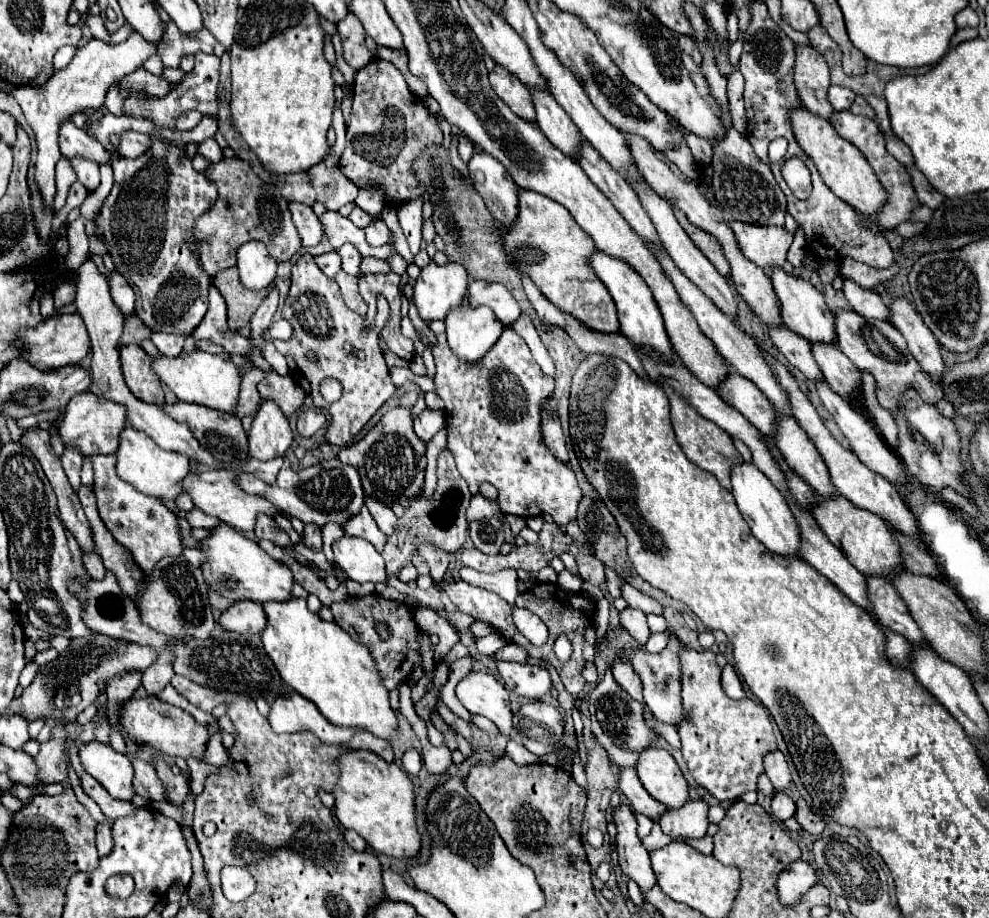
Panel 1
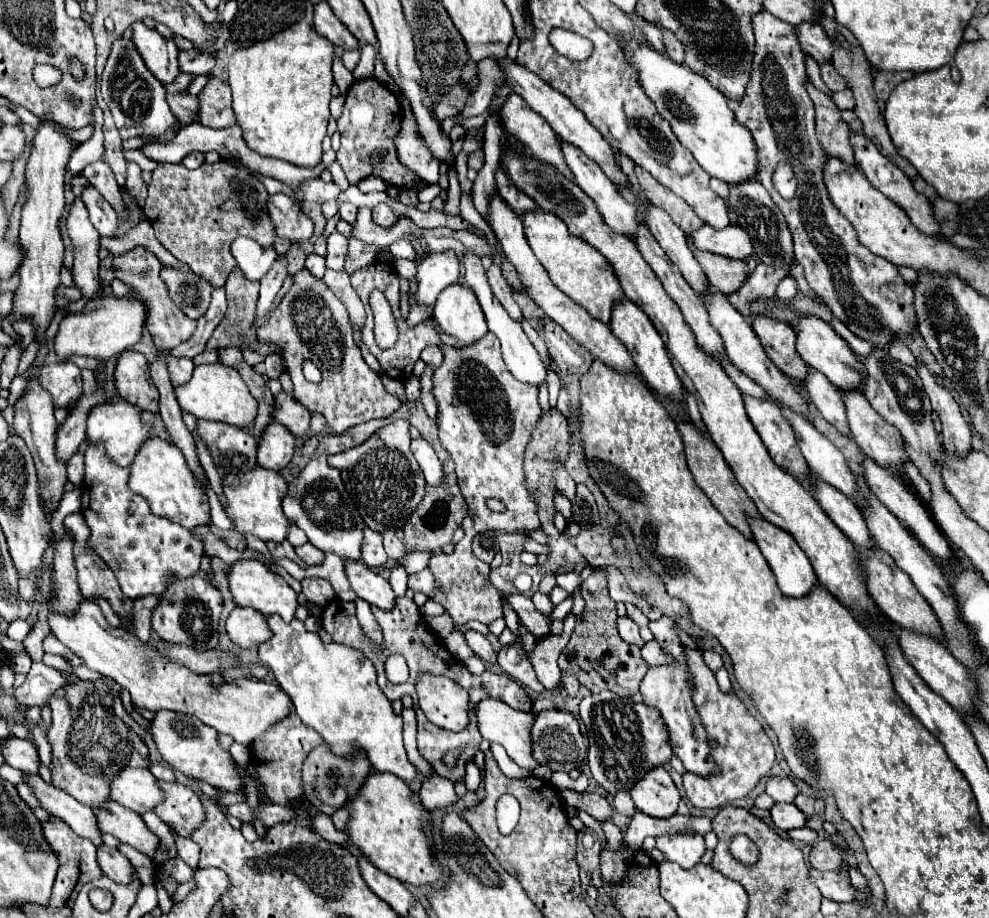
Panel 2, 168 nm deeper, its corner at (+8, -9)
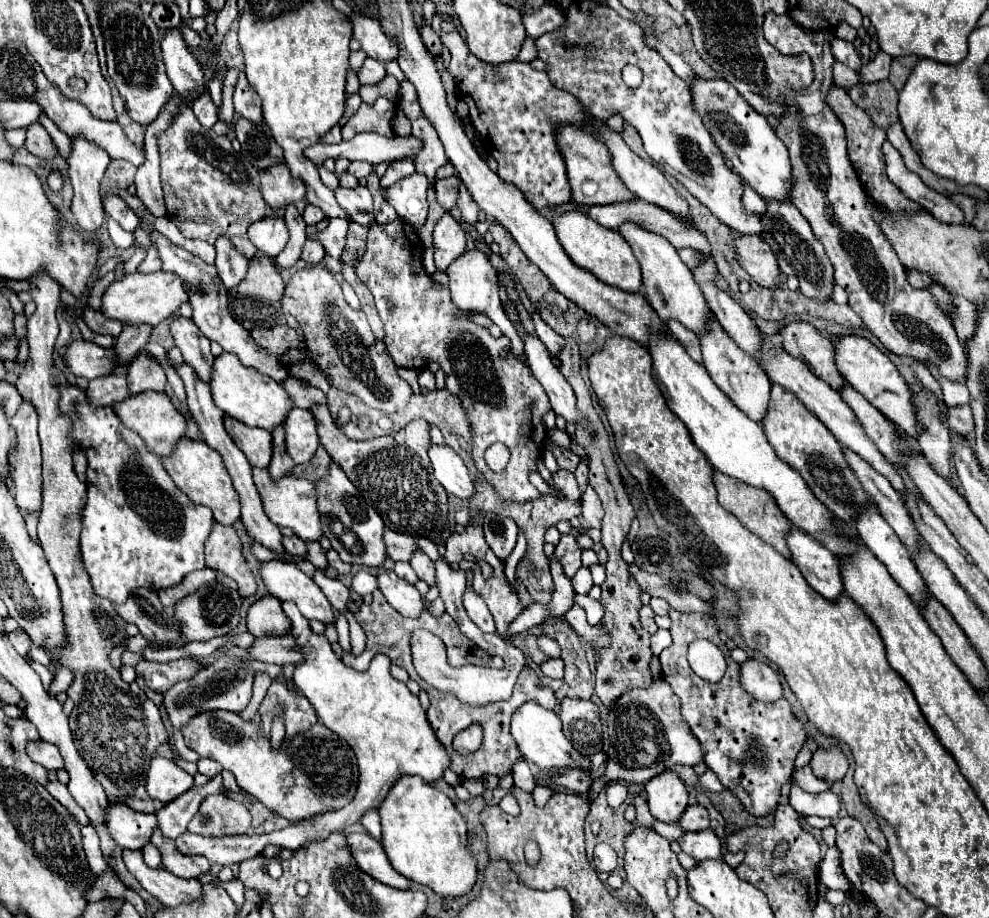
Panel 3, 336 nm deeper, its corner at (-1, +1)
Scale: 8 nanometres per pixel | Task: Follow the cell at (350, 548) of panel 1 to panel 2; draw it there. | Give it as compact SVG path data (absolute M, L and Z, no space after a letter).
M345 560L345 574L349 578L353 592L359 598L367 600L373 606L379 606L381 610L395 608L397 596L391 590L391 584L381 574L367 568L363 562L347 562L347 560Z

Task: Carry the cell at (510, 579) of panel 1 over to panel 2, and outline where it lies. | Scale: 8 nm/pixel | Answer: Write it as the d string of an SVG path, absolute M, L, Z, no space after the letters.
M513 594L513 596L507 596L507 600L511 602L511 606L517 612L519 620L525 624L525 628L535 638L545 638L545 636L551 634L551 618L541 614L535 608L535 604L531 602L531 598L527 598L523 594Z

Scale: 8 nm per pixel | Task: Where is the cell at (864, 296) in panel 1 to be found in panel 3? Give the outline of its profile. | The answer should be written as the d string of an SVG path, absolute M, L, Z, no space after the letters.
M926 362L930 374L938 380L938 384L942 386L942 392L944 392L944 402L946 406L956 406L956 404L968 404L970 400L970 394L968 394L968 388L962 384L962 382L954 382L954 380L948 380L944 376L940 376L940 372L936 370L936 366L932 362Z

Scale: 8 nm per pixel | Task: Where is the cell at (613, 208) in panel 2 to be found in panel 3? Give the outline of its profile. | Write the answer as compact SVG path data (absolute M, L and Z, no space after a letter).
M632 220L620 224L618 232L624 236L624 240L634 250L638 262L642 264L644 294L648 298L648 304L654 308L654 312L664 322L668 322L670 318L676 318L686 328L700 334L700 330L706 328L706 318L712 316L712 310L708 308L708 302L706 302L704 294L700 292L698 284L694 282L690 268L676 254L676 248L672 248L672 244L668 244L668 240L664 240L662 236L656 236L654 232L648 232L646 228L640 228Z

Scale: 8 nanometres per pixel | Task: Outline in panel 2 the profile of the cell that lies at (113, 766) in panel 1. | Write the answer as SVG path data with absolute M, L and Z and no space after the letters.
M125 768L111 784L111 798L143 814L163 802L165 794L149 768Z

